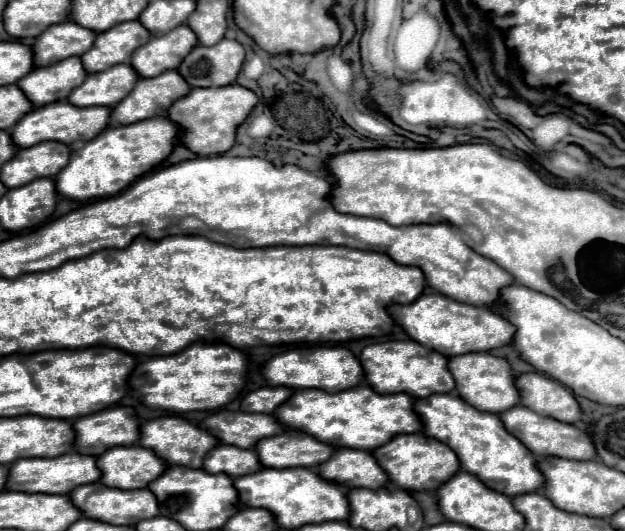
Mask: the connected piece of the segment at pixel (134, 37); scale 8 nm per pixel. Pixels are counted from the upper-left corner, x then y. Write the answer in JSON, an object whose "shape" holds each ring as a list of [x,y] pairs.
{"shape":[[[140,21],[120,23],[104,33],[98,33],[92,49],[88,49],[80,59],[86,73],[98,73],[110,69],[118,63],[128,63],[128,57],[150,39],[150,33],[140,25]]]}

